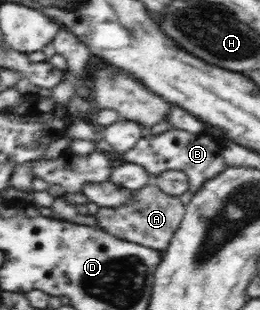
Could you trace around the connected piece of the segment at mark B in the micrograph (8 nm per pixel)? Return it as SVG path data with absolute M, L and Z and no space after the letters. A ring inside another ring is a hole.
M170 129L158 135L150 134L137 139L136 145L122 154L125 162L141 165L149 177L156 177L164 171L184 171L188 176L189 191L195 192L209 177L215 176L225 167L218 139L207 132L190 133Z

